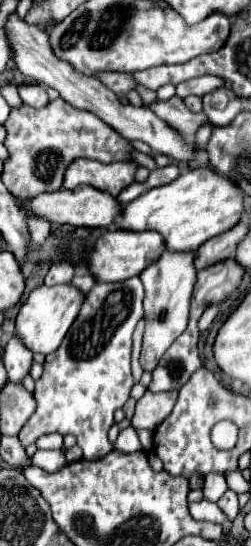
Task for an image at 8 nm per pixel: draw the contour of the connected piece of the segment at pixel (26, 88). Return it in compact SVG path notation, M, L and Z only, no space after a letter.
M20 85L18 93L22 101L34 109L40 109L48 103L48 93L46 93L46 87L42 85Z

